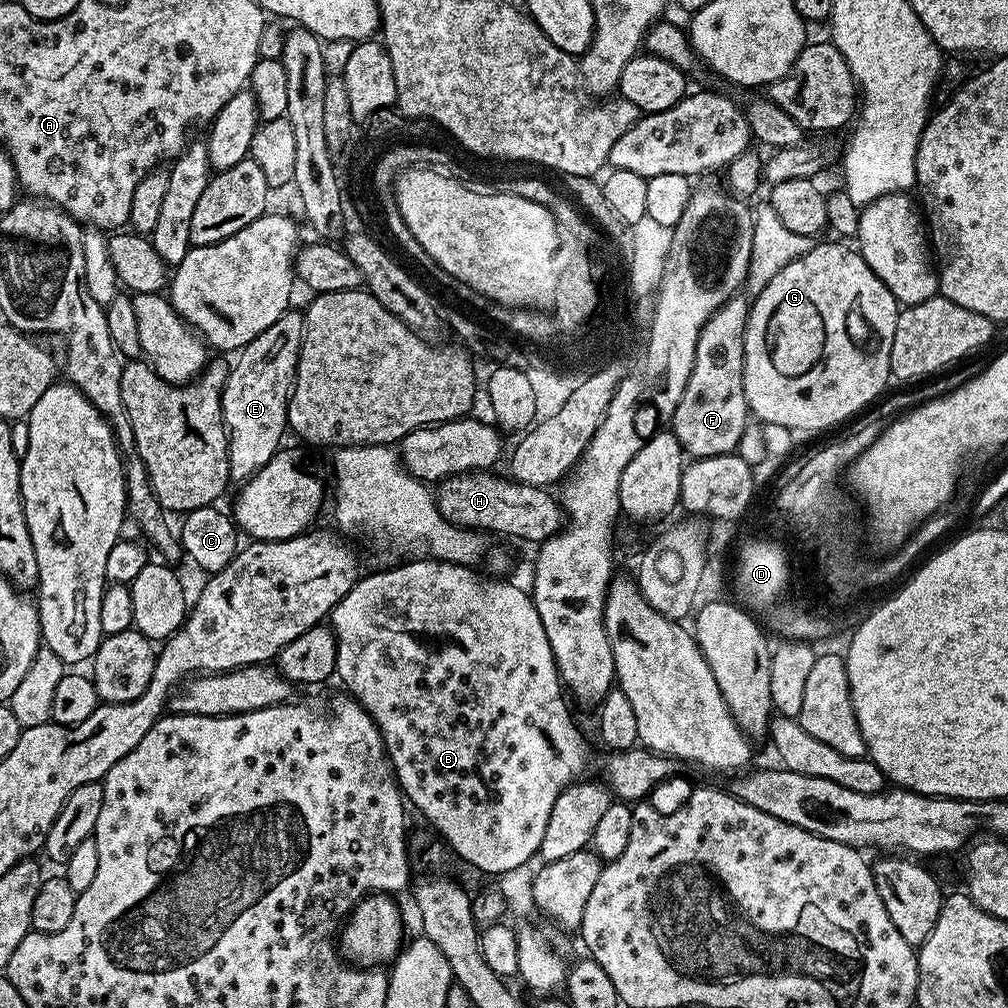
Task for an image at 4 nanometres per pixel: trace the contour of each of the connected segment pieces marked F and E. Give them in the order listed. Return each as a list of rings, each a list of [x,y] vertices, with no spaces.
[[[743,295],[731,296],[710,317],[706,326],[702,326],[694,354],[694,370],[690,374],[690,380],[686,382],[682,402],[678,402],[678,410],[674,410],[670,421],[670,431],[676,435],[681,448],[689,457],[726,456],[735,453],[739,449],[744,431],[750,426],[750,413],[744,393],[744,335],[749,307],[749,301]]]
[[[289,310],[282,313],[278,322],[258,338],[254,338],[244,348],[239,349],[235,357],[236,365],[233,363],[228,370],[228,377],[224,383],[224,389],[220,392],[220,405],[224,415],[224,427],[228,430],[228,479],[232,482],[243,482],[249,480],[274,454],[280,451],[284,432],[288,427],[288,402],[292,398],[292,386],[296,382],[296,363],[300,357],[300,347],[304,341],[304,312]]]

